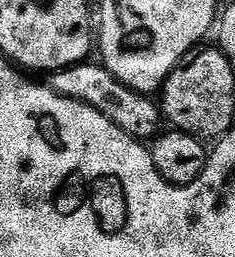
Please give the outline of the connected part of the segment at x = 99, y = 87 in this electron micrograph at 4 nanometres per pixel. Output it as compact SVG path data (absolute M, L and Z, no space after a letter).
M82 62L69 68L60 68L48 77L47 83L60 96L78 100L99 110L103 118L111 118L111 122L115 122L119 130L131 134L131 138L149 142L162 131L163 113L160 103L153 96L144 96L142 92L123 86L123 82L116 80L100 62Z

